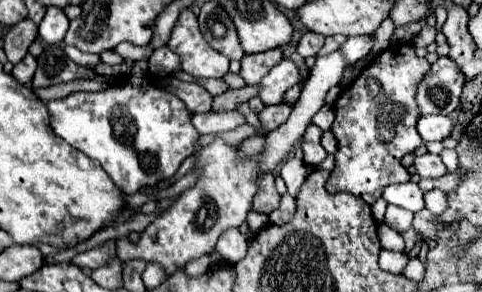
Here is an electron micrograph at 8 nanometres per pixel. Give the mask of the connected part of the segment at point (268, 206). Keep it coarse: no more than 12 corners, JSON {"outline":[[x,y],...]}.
{"outline":[[263,186],[253,198],[253,210],[271,214],[279,206],[273,186]]}

